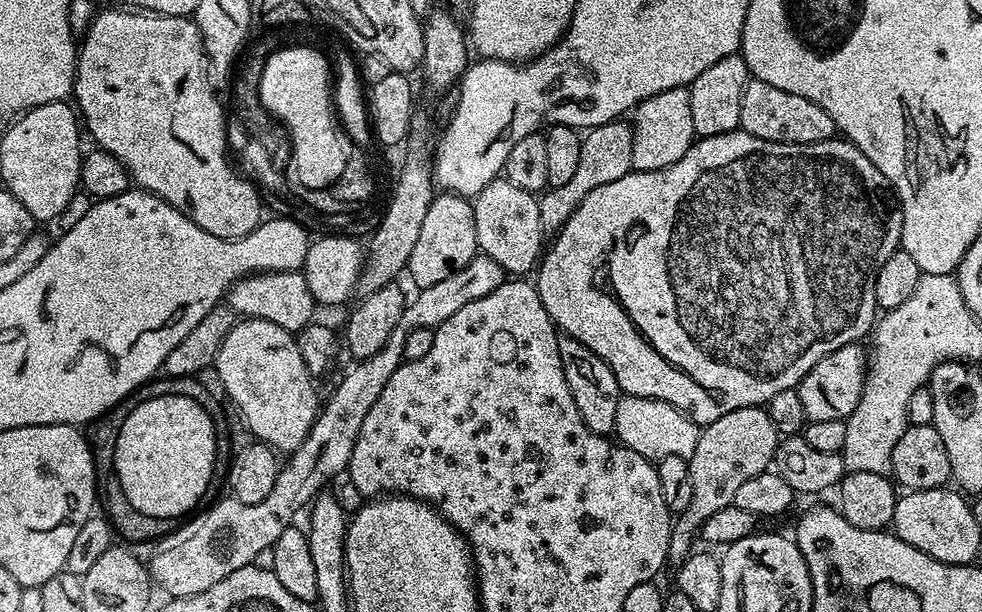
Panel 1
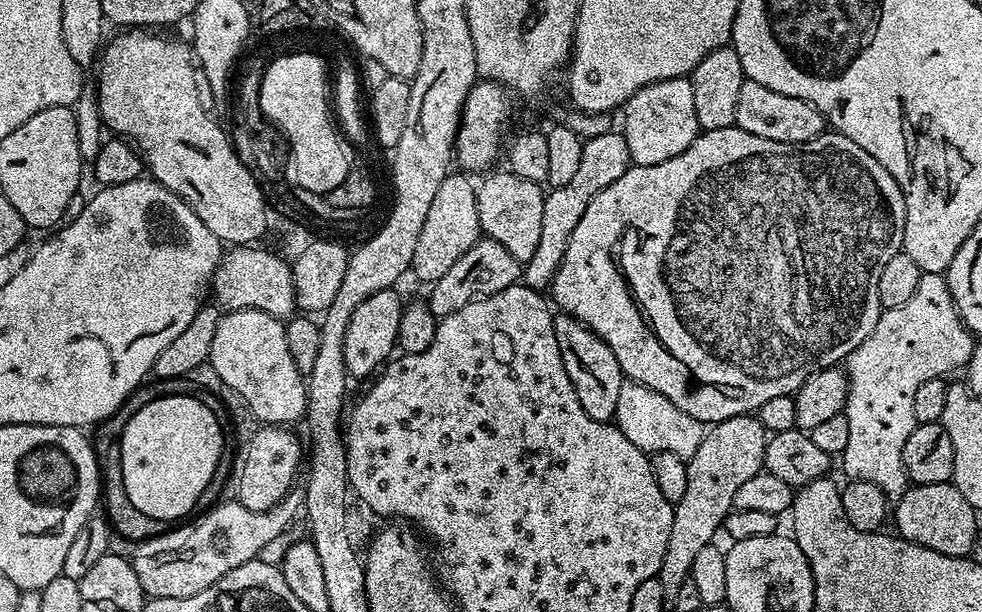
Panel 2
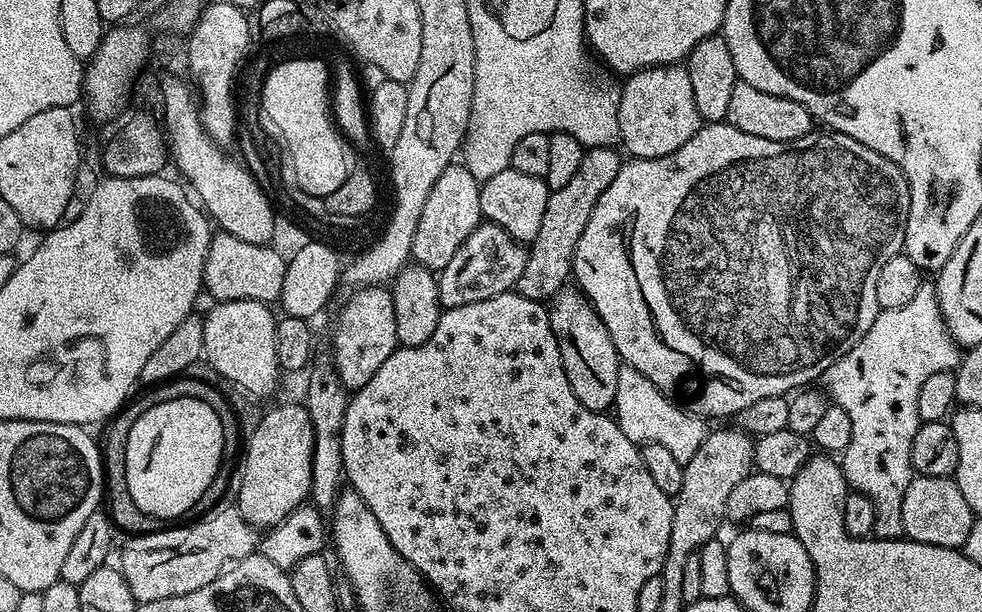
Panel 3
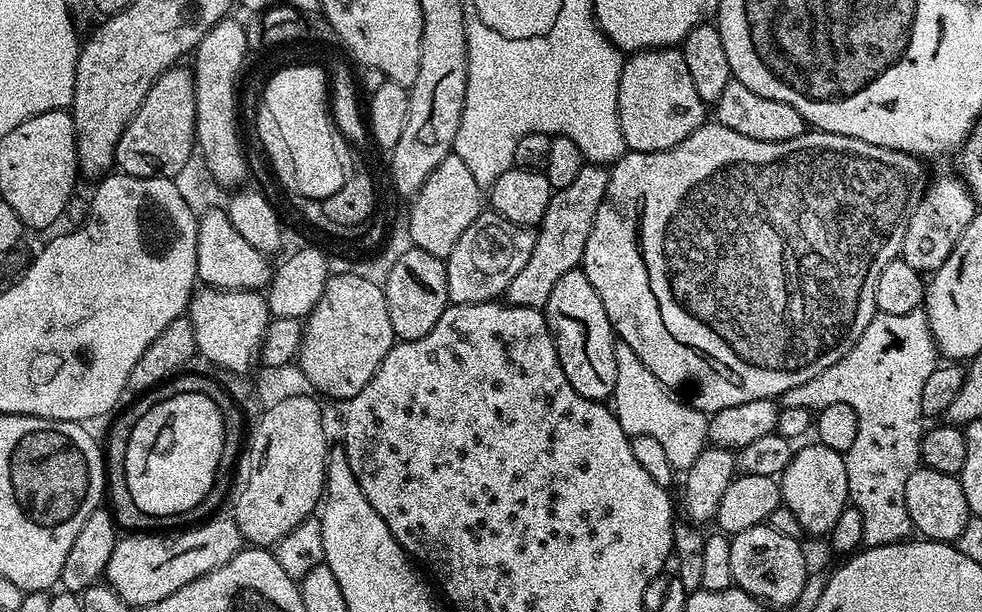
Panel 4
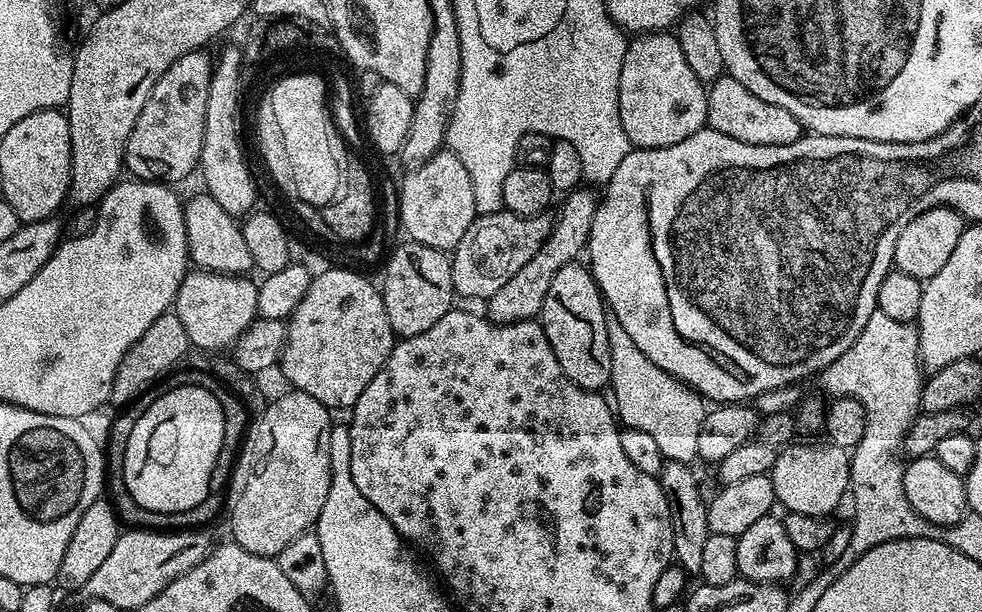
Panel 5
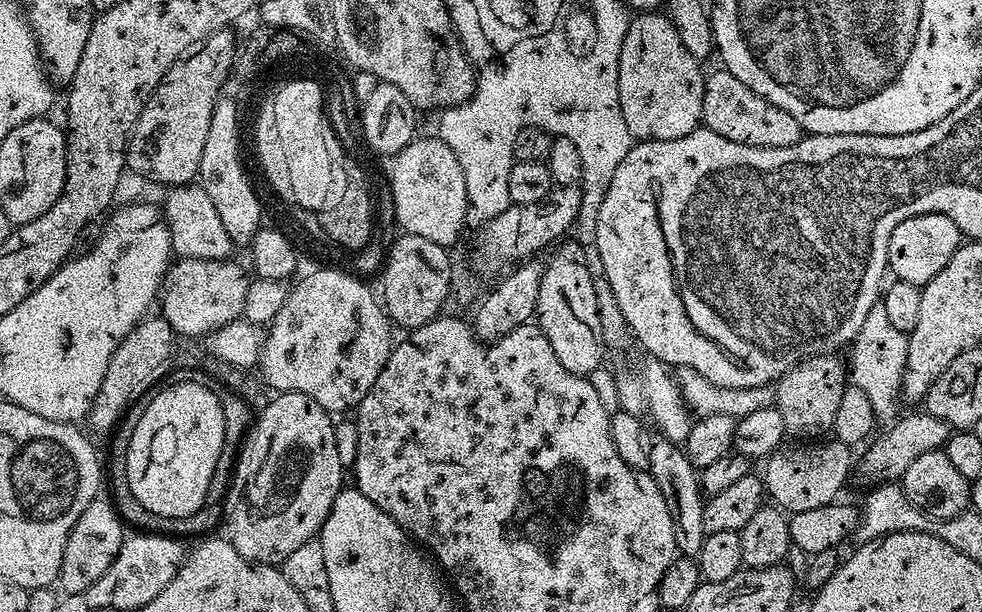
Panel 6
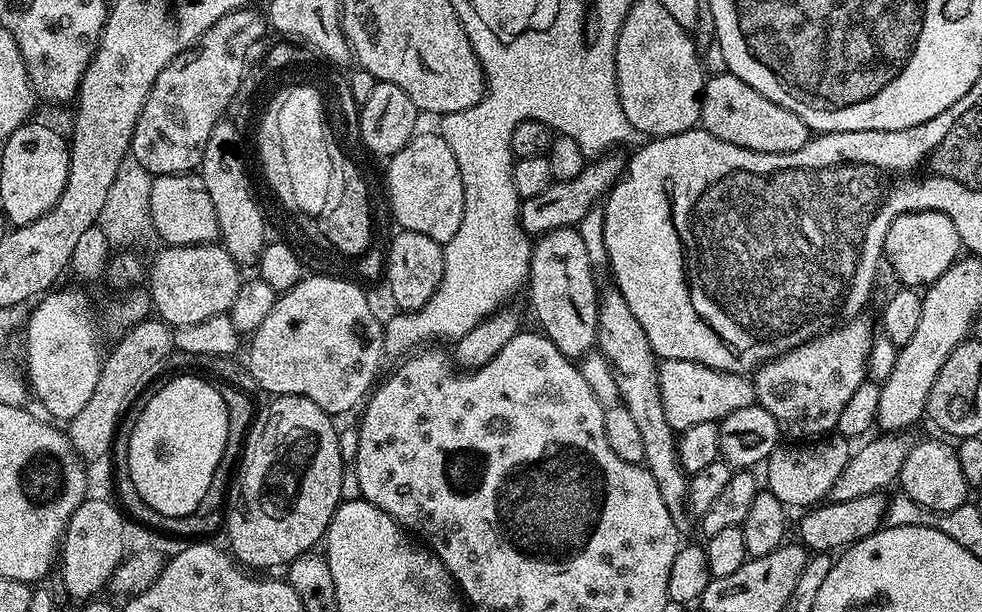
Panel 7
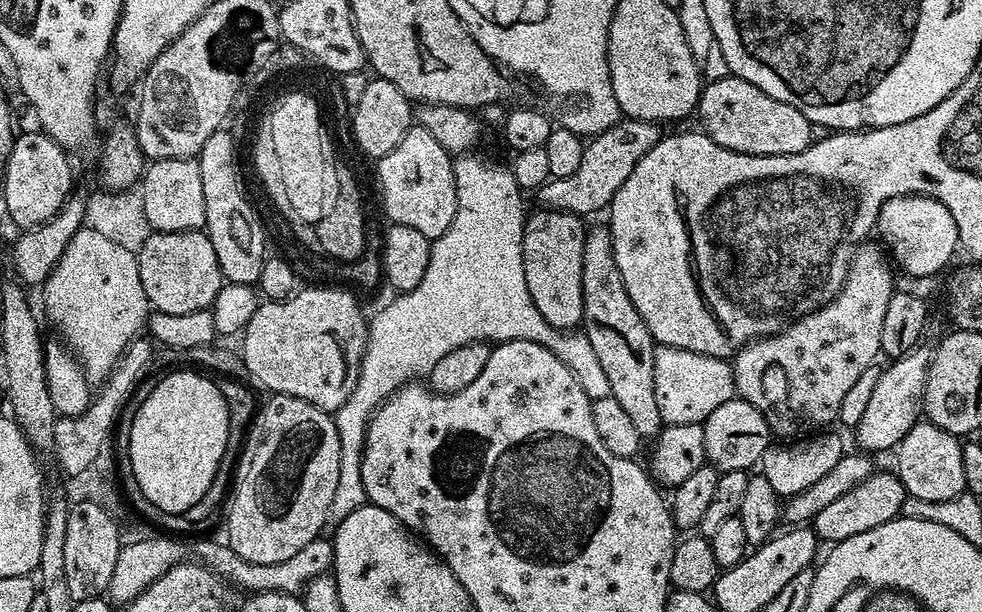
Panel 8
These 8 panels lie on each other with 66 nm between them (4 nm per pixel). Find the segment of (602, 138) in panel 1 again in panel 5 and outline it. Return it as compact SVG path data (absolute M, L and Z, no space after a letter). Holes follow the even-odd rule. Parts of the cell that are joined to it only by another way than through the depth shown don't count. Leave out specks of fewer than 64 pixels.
M581 186L572 189L563 197L564 209L560 213L555 213L552 221L552 232L538 246L538 254L498 290L498 294L489 296L486 301L486 315L493 324L513 324L518 320L530 320L539 317L542 310L542 302L546 302L546 290L550 290L550 282L554 282L554 274L562 270L562 266L573 263L576 256L585 251L588 247L588 235L592 229L592 215L596 212L598 203L597 193L592 193L593 189L588 186Z

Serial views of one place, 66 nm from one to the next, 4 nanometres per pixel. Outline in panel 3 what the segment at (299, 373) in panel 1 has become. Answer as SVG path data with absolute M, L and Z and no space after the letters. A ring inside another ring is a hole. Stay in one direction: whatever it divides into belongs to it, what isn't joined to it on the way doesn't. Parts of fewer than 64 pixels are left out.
M222 300L211 305L213 308L204 316L204 355L215 374L226 374L233 382L238 382L258 398L265 398L276 388L276 379L282 376L278 350L276 349L277 317L272 317L272 308L257 300Z

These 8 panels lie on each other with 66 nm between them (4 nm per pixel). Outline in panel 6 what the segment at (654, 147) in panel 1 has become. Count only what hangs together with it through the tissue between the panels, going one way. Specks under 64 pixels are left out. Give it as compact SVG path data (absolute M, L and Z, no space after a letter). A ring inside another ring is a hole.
M644 10L628 21L626 38L622 38L622 58L618 62L618 98L622 106L622 118L630 126L630 134L637 141L673 140L690 134L702 124L702 94L706 72L701 61L696 60L682 46L678 30L670 18L660 10Z

